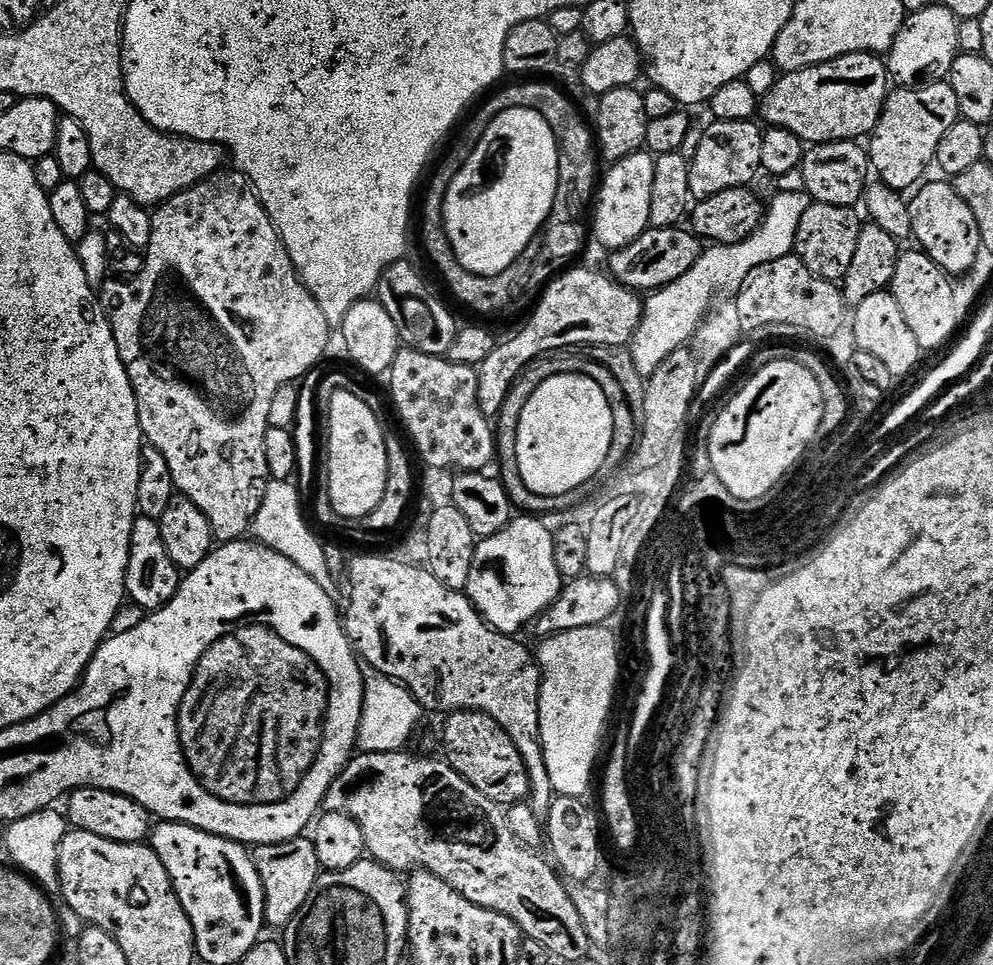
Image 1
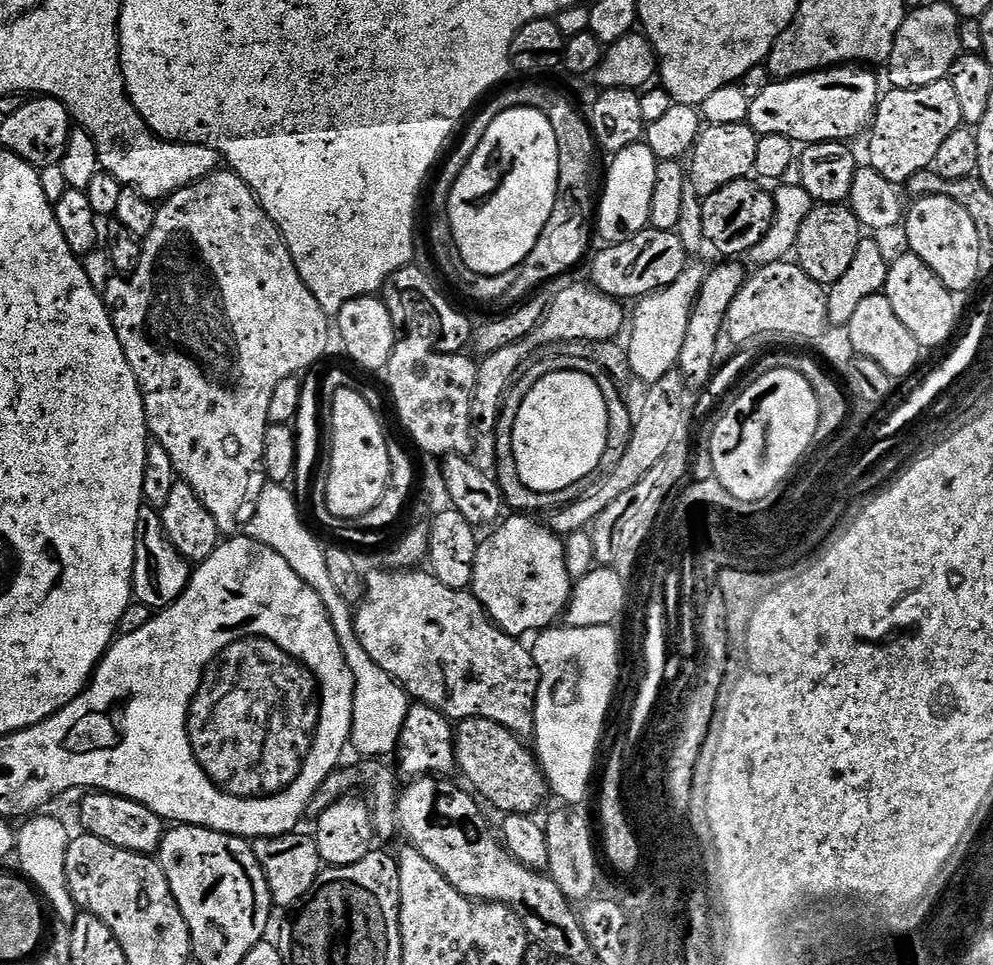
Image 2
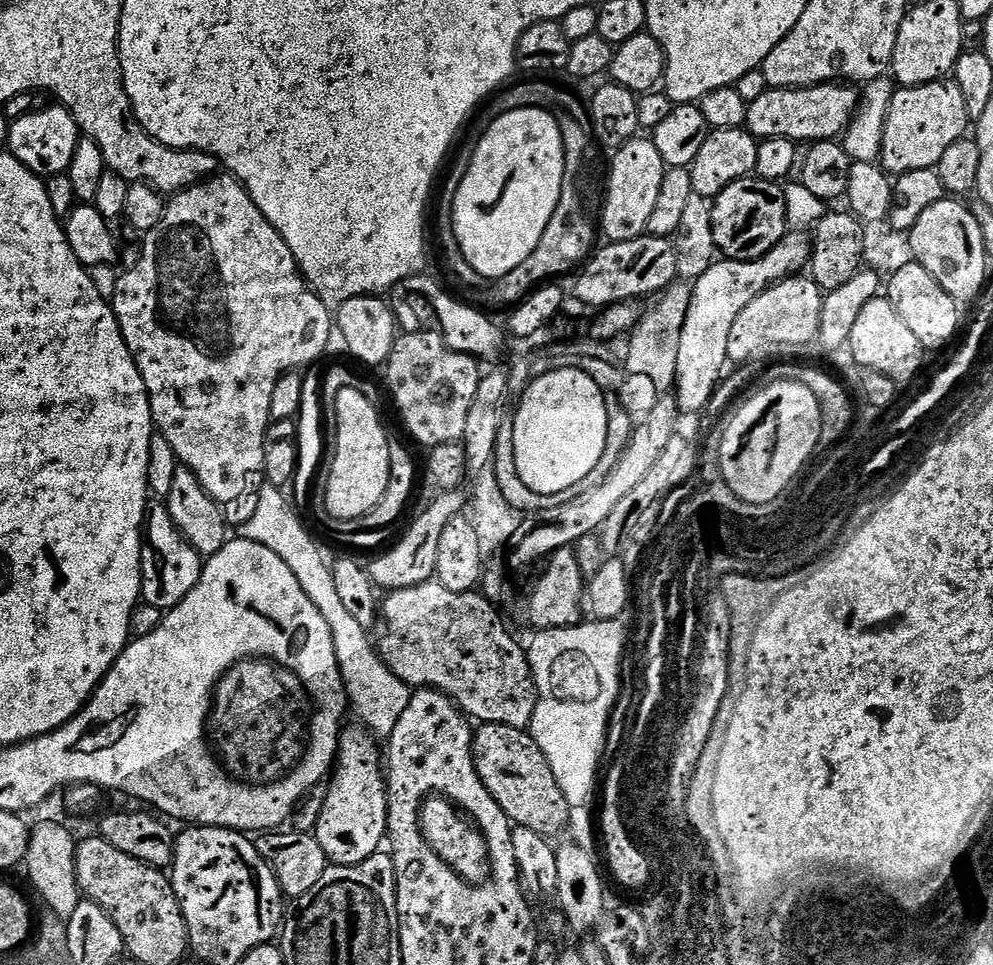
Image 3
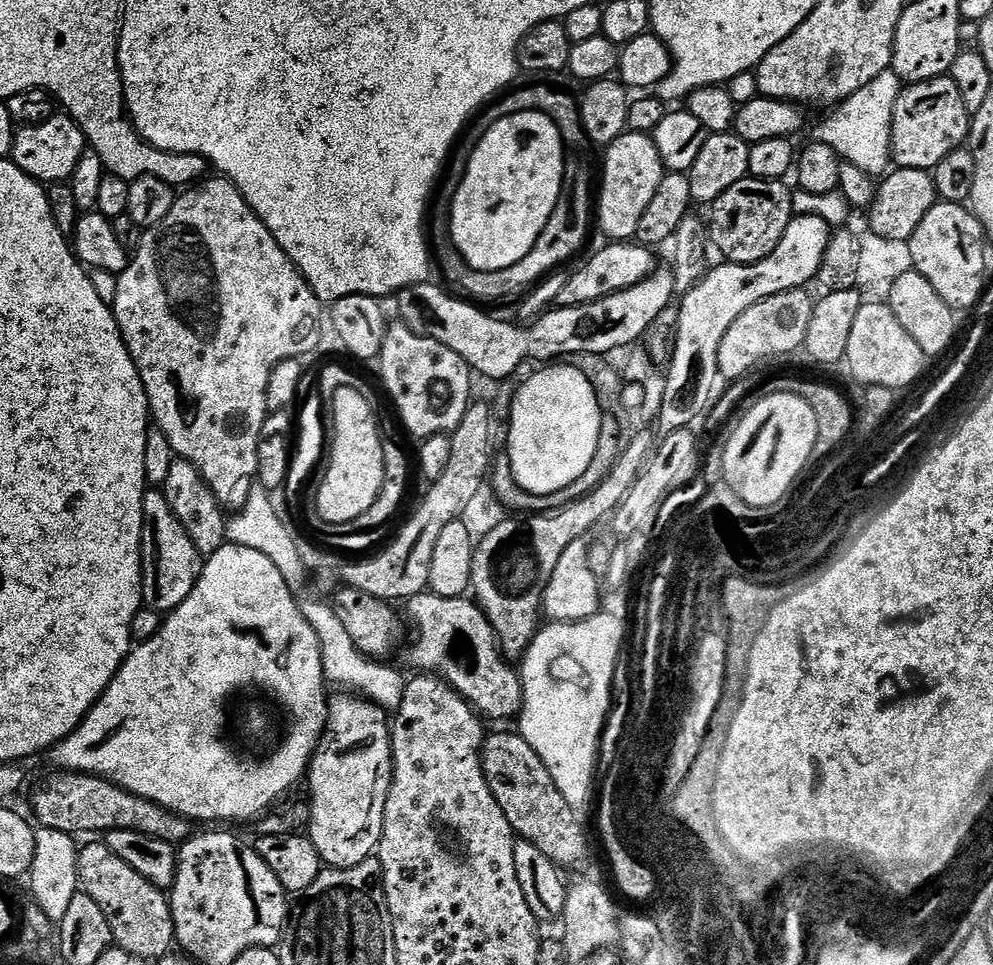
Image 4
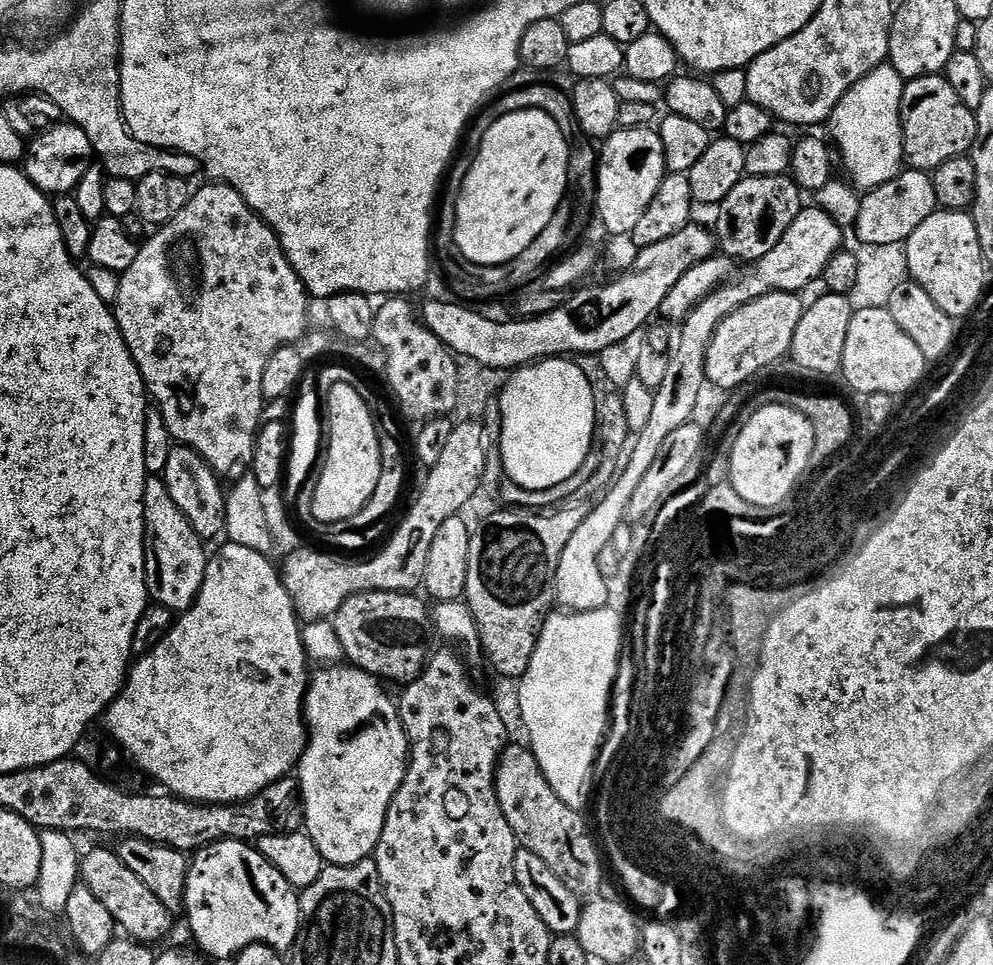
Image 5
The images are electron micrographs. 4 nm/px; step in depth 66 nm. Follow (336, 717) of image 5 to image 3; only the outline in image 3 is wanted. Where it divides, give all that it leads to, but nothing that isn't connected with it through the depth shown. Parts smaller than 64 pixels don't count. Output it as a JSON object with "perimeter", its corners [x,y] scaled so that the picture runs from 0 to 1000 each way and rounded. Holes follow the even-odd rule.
{"perimeter":[[[347,753],[340,764],[340,778],[336,783],[336,799],[333,801],[334,818],[326,823],[326,834],[318,853],[317,865],[335,896],[363,895],[378,883],[384,882],[385,872],[391,860],[391,819],[389,804],[385,799],[385,779],[379,776],[380,764],[366,753]]]}

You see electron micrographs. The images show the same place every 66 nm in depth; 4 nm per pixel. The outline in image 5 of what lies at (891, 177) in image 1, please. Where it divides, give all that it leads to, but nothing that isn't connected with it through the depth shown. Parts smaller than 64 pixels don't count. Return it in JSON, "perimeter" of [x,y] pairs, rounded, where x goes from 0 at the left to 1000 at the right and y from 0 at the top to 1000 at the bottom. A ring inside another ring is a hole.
{"perimeter":[[[950,78],[930,79],[911,86],[906,111],[910,165],[915,175],[938,179],[949,168],[972,161],[983,148],[983,117],[961,97]]]}

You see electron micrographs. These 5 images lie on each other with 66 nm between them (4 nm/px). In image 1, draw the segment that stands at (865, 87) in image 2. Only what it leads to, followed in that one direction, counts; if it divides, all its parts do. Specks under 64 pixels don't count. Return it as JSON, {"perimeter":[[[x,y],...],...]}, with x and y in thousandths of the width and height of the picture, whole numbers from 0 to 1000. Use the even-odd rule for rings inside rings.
{"perimeter":[[[876,54],[855,55],[854,58],[830,66],[820,67],[807,75],[791,75],[782,82],[777,94],[768,101],[763,116],[770,130],[796,135],[796,139],[806,142],[815,150],[834,149],[837,145],[862,145],[873,142],[880,136],[886,124],[886,115],[896,98],[893,65],[885,57]]]}

